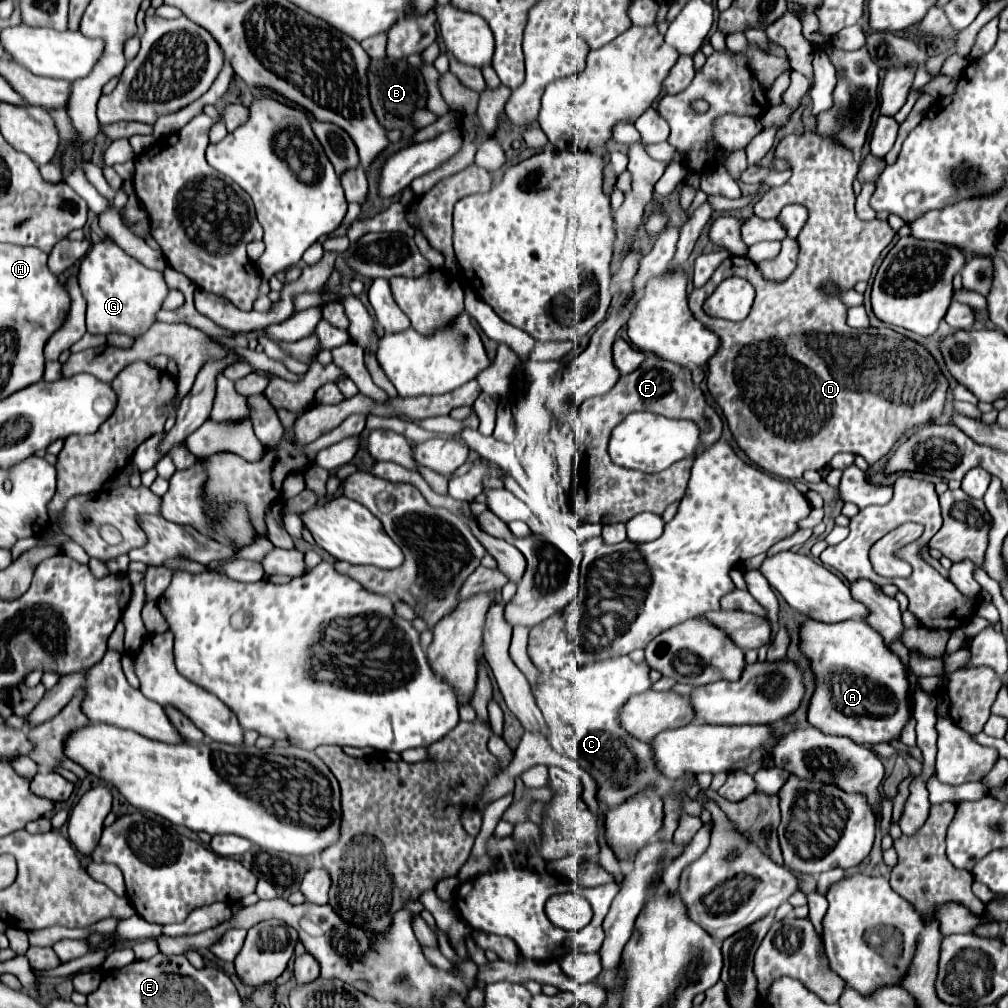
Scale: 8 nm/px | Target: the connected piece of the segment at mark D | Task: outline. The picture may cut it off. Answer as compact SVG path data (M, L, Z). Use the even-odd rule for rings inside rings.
M808 132L800 136L786 136L776 146L776 156L790 162L792 178L784 186L764 192L754 206L754 214L760 218L776 218L788 204L806 206L810 218L796 238L800 246L796 270L788 280L774 282L766 280L748 256L728 256L702 288L692 290L688 304L694 316L722 340L720 350L708 360L708 390L722 408L738 446L767 473L786 480L798 480L806 470L822 470L838 452L858 454L868 464L878 462L892 450L906 430L926 426L942 416L948 378L922 344L904 338L890 328L878 328L874 330L874 336L872 330L850 328L846 324L848 308L844 302L838 296L824 292L826 282L836 284L838 290L844 292L852 290L856 282L868 280L880 252L896 234L888 222L878 218L864 222L856 216L852 182L858 174L858 162L852 152L838 146L832 138ZM728 276L742 276L756 288L756 300L746 320L728 322L704 314L704 300Z

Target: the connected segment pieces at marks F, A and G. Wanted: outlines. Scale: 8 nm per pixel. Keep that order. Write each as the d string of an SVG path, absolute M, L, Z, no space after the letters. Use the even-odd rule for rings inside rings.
M648 354L646 360L632 374L620 376L608 394L588 398L580 404L580 420L582 428L586 430L586 440L582 442L586 478L582 484L584 494L576 494L580 498L576 498L572 506L582 522L598 522L598 524L628 522L632 516L640 512L652 512L662 516L664 510L672 502L680 502L686 492L692 466L690 460L676 462L668 470L658 474L644 474L638 470L628 470L612 464L612 458L608 454L610 434L634 410L654 412L666 418L688 418L702 428L706 444L712 444L722 436L722 420L716 414L716 410L708 406L704 392L692 382L690 370L674 362L668 362L664 358Z
M806 620L800 630L800 648L810 658L812 670L816 674L816 692L808 708L808 722L814 728L822 730L824 734L846 736L858 744L870 744L870 746L900 738L902 730L912 718L908 666L884 644L880 634L876 634L872 626L858 620L846 620L838 624Z
M100 242L82 258L78 270L78 286L88 304L86 328L90 334L128 334L132 338L144 334L162 310L168 286L162 272L142 266L124 254L114 242Z

